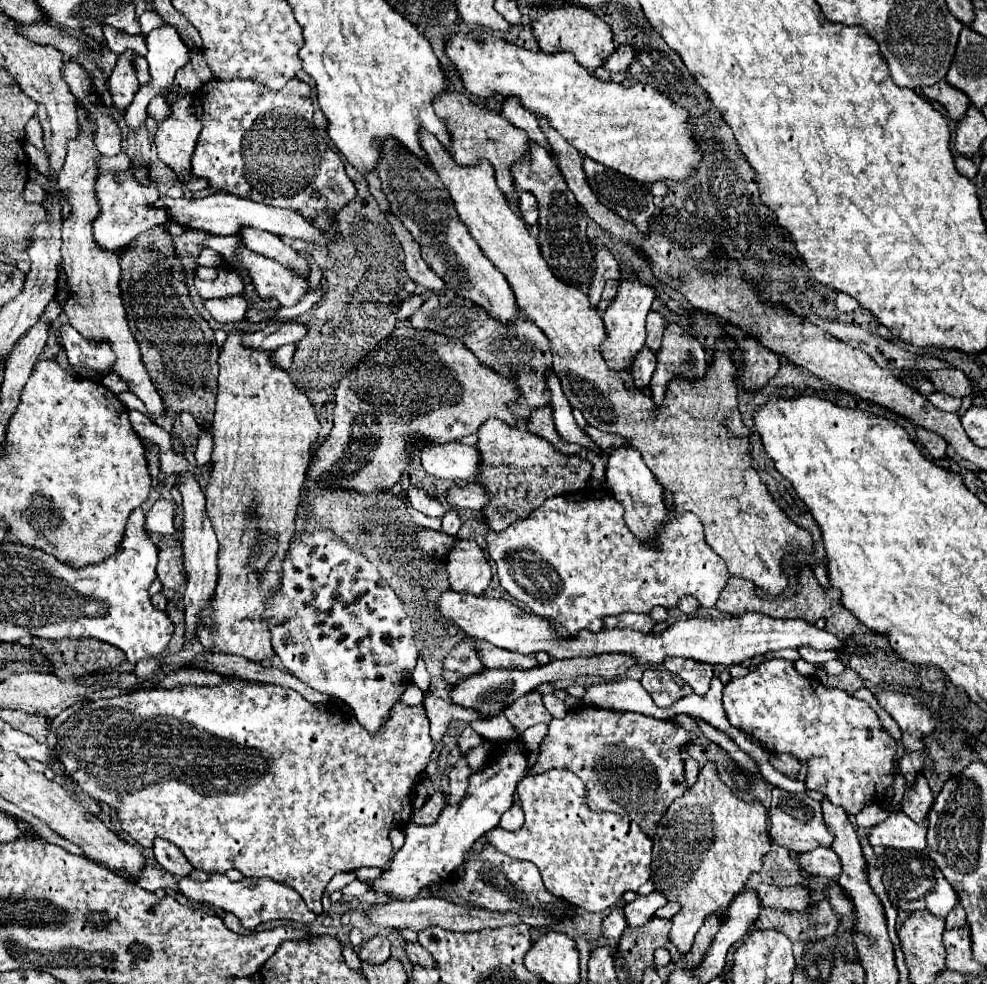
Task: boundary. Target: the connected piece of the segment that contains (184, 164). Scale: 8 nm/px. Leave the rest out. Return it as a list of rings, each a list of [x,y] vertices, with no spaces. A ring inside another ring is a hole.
[[[179,99],[177,103],[171,105],[171,113],[157,123],[157,133],[155,133],[155,145],[159,151],[159,159],[177,173],[179,181],[183,181],[191,193],[197,193],[197,191],[209,187],[207,179],[195,177],[191,173],[191,157],[193,157],[193,151],[197,145],[199,131],[201,131],[201,123],[195,113],[195,107],[187,99]]]

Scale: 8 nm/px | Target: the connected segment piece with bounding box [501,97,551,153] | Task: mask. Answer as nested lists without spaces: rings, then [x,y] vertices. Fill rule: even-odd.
[[[505,97],[505,99],[501,101],[501,115],[503,115],[507,121],[511,121],[515,127],[523,129],[523,131],[529,135],[529,139],[537,141],[539,145],[543,145],[543,147],[551,153],[551,147],[547,145],[547,141],[545,141],[545,137],[543,137],[543,133],[541,133],[541,129],[539,129],[539,125],[537,125],[535,115],[531,115],[531,113],[519,103],[517,97],[509,97],[509,99]]]

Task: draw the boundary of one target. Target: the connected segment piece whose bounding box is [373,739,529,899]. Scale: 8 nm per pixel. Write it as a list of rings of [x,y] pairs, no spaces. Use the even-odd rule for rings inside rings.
[[[521,739],[505,743],[503,751],[499,751],[485,769],[469,777],[465,797],[455,805],[447,803],[443,807],[435,825],[409,823],[405,827],[405,845],[393,855],[389,869],[373,883],[373,889],[395,899],[411,899],[419,893],[419,889],[445,881],[451,871],[463,863],[463,857],[471,849],[475,839],[499,825],[501,815],[513,805],[517,783],[527,775],[527,771],[529,751],[521,743]]]

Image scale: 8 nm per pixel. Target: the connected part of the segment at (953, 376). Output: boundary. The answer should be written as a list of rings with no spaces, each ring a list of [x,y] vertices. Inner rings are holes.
[[[943,369],[943,371],[929,371],[925,373],[937,391],[953,395],[953,397],[965,397],[971,393],[969,379],[961,369]]]

